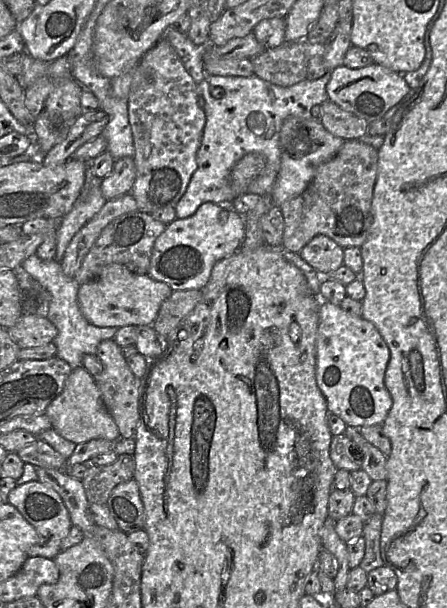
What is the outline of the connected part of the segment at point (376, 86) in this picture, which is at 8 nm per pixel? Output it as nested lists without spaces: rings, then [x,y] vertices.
[[[373,63],[362,68],[338,66],[330,72],[330,80],[326,86],[328,99],[342,109],[372,122],[383,118],[389,109],[410,97],[412,90],[403,76],[382,65]]]

